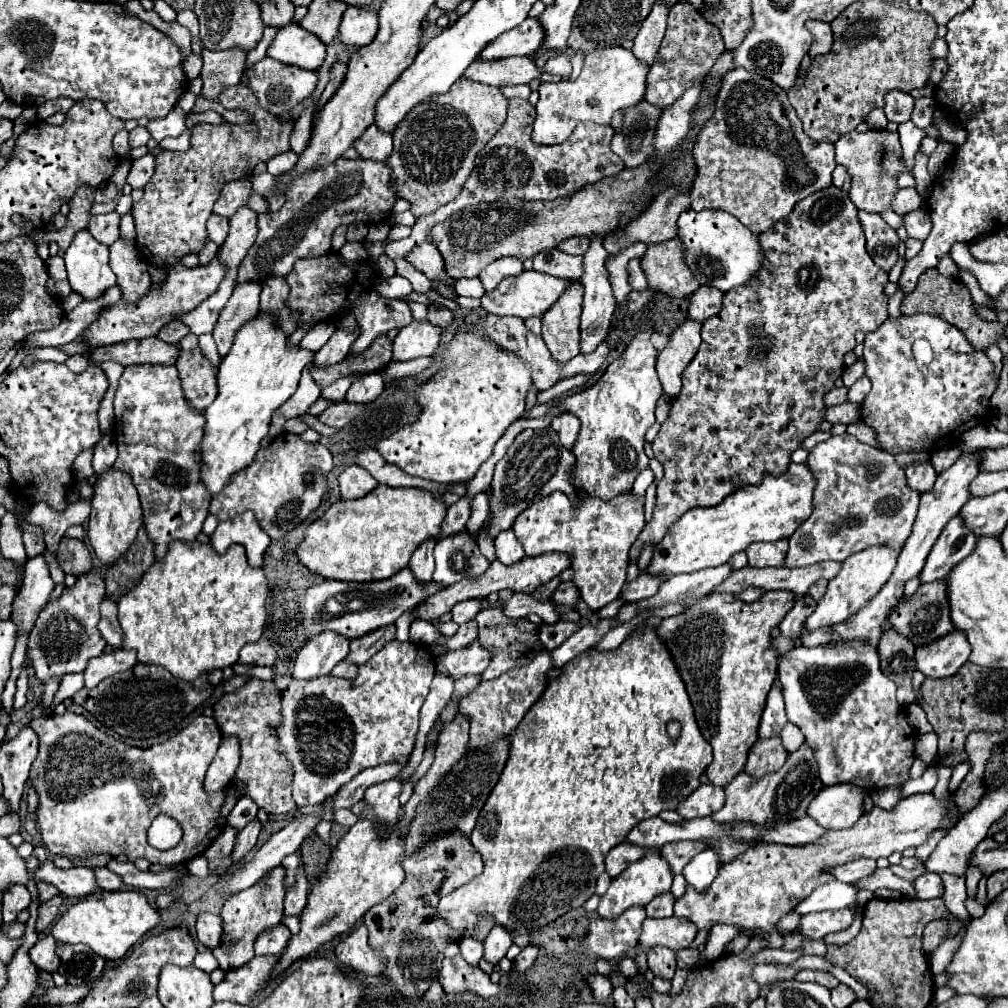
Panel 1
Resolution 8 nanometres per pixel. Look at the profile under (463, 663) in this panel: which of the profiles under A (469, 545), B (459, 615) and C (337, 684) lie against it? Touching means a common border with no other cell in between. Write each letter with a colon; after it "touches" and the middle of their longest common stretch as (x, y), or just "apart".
A: apart
B: apart
C: touches (435, 665)

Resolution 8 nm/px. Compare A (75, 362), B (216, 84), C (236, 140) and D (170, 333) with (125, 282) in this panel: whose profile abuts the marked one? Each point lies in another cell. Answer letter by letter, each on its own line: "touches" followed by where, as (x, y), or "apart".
A: apart
B: apart
C: touches (141, 254)
D: apart

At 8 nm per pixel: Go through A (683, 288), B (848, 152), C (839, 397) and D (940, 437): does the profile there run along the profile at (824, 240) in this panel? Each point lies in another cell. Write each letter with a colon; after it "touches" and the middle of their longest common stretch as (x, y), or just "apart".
A: apart
B: touches (852, 201)
C: touches (823, 396)
D: touches (875, 329)

